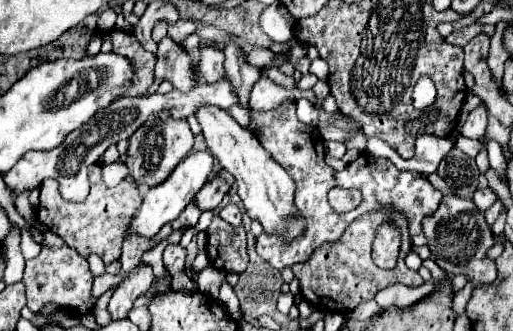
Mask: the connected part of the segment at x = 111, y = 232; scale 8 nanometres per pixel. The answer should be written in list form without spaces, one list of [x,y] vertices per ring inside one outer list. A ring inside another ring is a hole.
[[[100,165],[90,167],[90,183],[92,191],[84,203],[66,203],[58,193],[58,183],[54,179],[44,179],[40,187],[40,205],[36,211],[36,219],[48,227],[52,233],[60,235],[66,245],[74,247],[82,257],[96,253],[106,265],[120,259],[122,251],[122,223],[138,211],[138,203],[142,195],[138,187],[130,187],[130,183],[120,183],[118,187],[106,187],[102,181]]]

